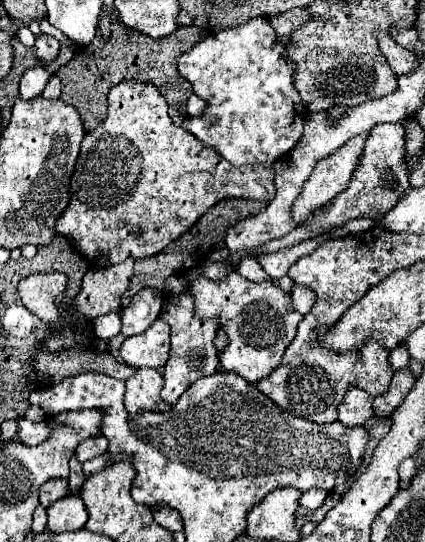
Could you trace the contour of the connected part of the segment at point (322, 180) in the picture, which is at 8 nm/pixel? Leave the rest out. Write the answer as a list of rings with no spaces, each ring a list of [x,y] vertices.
[[[361,133],[361,135],[353,137],[353,139],[349,139],[335,153],[331,153],[331,155],[327,155],[327,157],[323,157],[323,159],[317,161],[317,165],[313,167],[313,173],[309,175],[309,179],[303,185],[301,195],[297,197],[297,203],[293,205],[293,219],[297,223],[305,221],[315,209],[325,207],[327,203],[333,201],[335,195],[339,195],[341,191],[345,191],[345,187],[349,185],[349,177],[353,175],[353,171],[355,171],[355,167],[359,163],[359,157],[361,157],[361,151],[363,151],[363,145],[365,145],[367,137],[369,137],[369,133]]]

